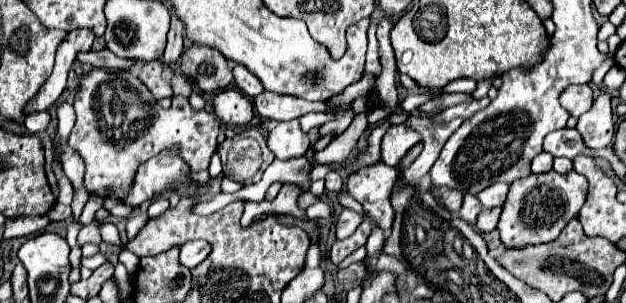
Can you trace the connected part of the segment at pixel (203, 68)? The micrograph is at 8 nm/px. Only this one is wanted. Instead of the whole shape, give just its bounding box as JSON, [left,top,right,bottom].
[180,46,234,92]

